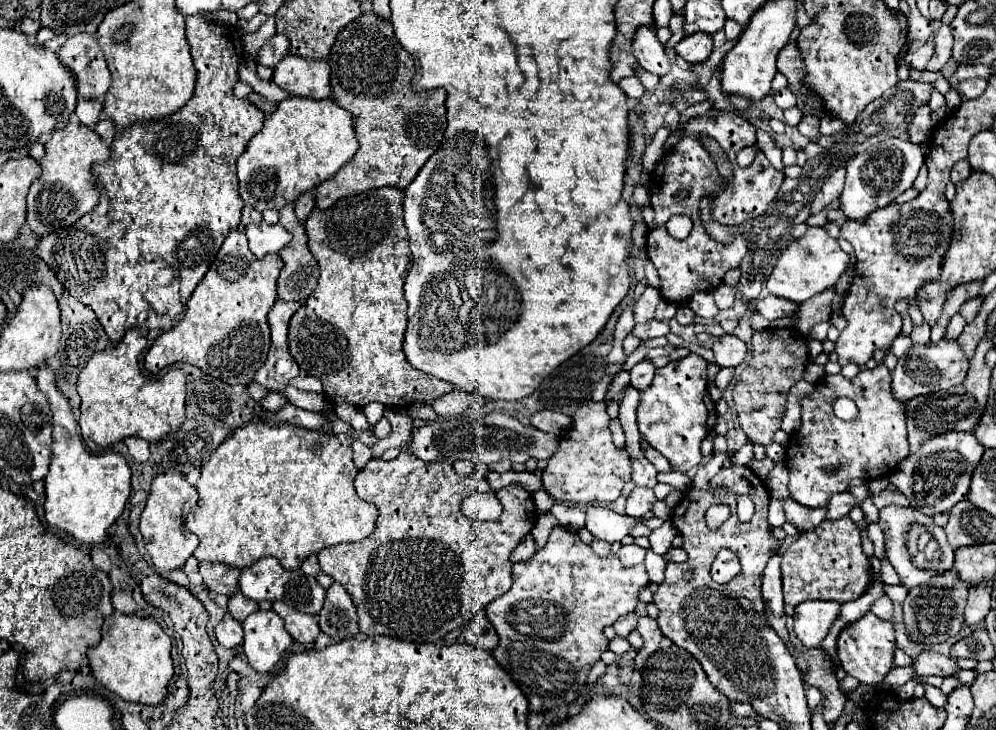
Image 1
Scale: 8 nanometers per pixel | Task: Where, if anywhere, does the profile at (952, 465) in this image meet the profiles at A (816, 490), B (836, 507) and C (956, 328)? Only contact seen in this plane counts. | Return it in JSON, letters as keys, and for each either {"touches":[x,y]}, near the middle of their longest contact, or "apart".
{"A":{"touches":[897,464]},"B":"apart","C":"apart"}

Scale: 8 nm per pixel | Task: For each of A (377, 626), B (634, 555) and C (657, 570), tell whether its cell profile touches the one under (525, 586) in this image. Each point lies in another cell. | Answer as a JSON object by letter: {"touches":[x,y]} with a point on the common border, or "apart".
{"A":{"touches":[504,592]},"B":{"touches":[625,565]},"C":{"touches":[647,571]}}

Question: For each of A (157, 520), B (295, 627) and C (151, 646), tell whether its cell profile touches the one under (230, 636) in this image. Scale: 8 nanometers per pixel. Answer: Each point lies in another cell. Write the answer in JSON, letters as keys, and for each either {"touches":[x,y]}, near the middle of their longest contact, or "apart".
{"A":"apart","B":"apart","C":"apart"}

